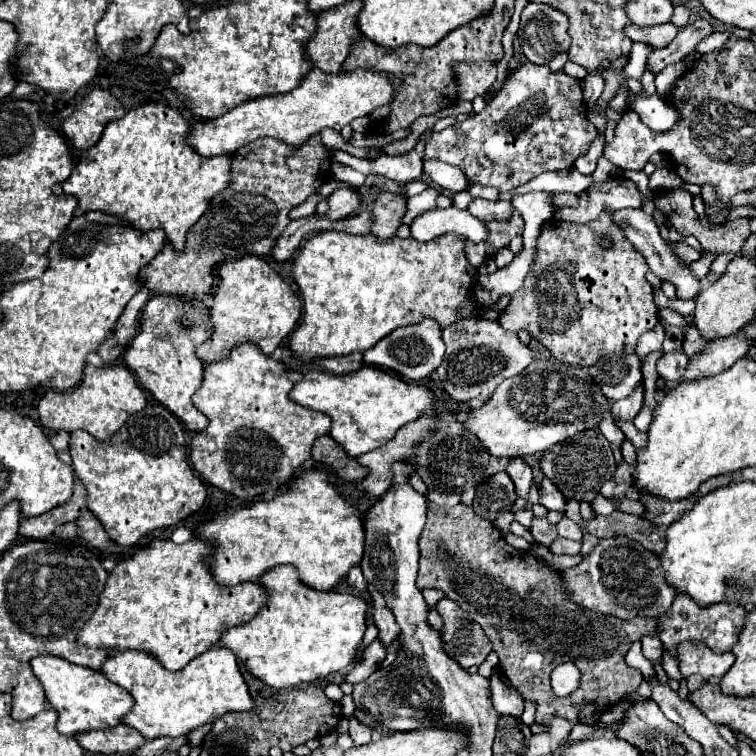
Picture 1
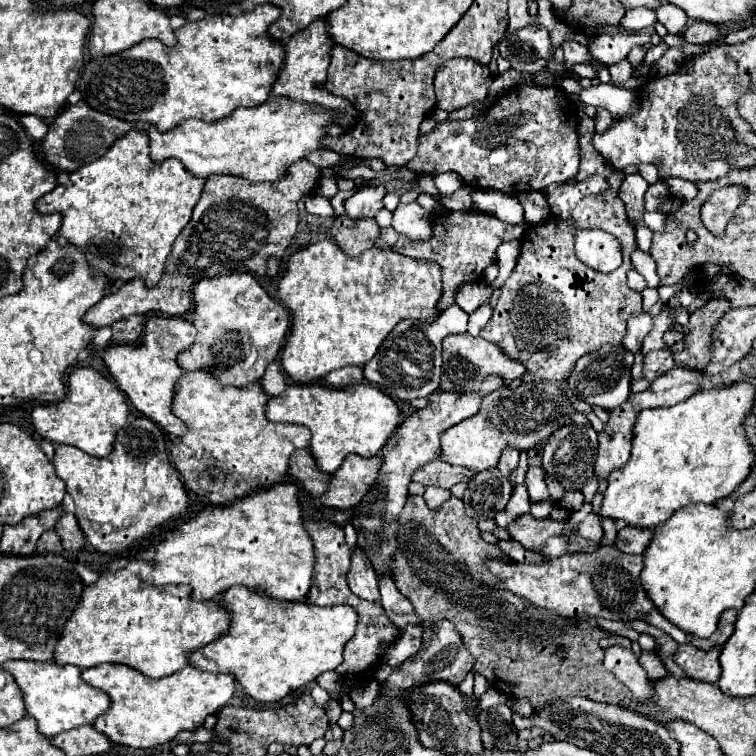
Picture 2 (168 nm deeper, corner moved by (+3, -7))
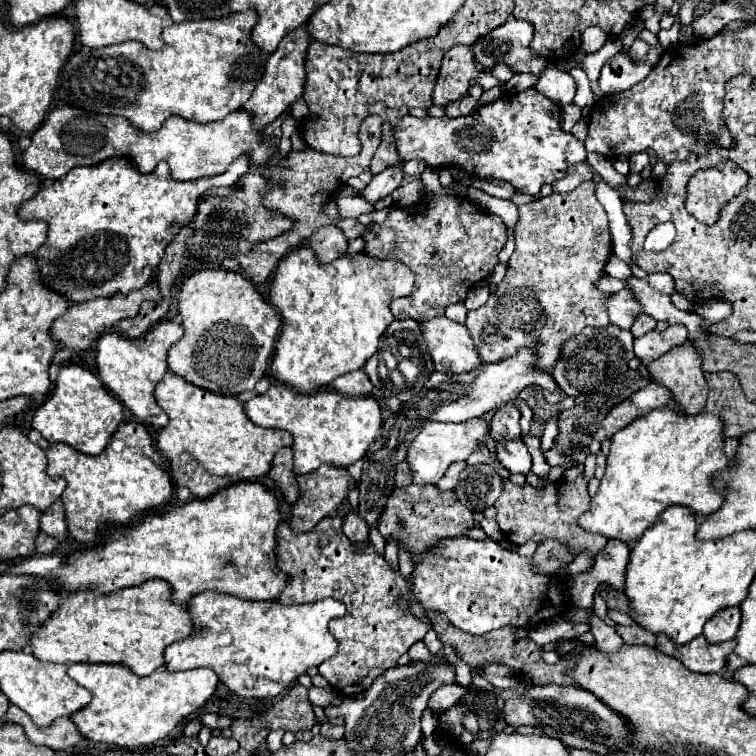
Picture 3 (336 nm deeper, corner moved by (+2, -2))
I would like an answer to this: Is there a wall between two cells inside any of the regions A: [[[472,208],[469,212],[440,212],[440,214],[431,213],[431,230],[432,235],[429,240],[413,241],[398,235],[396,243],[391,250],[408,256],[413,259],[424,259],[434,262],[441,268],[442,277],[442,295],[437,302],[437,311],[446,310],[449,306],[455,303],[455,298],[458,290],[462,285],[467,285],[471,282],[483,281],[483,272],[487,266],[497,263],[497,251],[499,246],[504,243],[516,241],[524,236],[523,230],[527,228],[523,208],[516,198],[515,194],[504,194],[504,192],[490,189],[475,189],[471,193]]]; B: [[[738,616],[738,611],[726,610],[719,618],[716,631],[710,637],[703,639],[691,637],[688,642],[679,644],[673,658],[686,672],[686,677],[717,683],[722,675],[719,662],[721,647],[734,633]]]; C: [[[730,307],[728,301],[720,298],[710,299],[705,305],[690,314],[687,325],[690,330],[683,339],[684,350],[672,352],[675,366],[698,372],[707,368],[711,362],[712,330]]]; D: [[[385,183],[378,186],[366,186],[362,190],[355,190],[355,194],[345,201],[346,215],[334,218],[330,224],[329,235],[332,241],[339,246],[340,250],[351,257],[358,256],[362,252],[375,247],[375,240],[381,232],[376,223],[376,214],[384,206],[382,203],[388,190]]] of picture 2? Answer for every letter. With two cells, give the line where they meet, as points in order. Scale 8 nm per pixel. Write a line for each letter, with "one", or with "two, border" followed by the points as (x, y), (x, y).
A: two, border (472, 211), (477, 210), (492, 214), (501, 221), (510, 224), (524, 223)
B: two, border (688, 641), (701, 649), (707, 649), (714, 645), (720, 647)
C: one
D: two, border (346, 215), (350, 218), (365, 216), (374, 218)

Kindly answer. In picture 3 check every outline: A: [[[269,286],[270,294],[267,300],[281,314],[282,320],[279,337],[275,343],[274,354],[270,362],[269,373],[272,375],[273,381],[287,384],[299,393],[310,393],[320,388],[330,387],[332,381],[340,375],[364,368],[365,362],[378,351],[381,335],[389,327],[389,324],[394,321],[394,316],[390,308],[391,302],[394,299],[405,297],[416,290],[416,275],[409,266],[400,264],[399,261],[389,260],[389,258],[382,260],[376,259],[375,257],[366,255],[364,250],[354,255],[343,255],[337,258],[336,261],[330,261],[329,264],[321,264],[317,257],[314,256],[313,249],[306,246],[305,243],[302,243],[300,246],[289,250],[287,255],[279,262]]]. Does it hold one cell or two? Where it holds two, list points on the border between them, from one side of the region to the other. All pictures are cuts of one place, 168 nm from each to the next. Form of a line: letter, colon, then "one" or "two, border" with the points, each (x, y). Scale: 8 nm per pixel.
A: one

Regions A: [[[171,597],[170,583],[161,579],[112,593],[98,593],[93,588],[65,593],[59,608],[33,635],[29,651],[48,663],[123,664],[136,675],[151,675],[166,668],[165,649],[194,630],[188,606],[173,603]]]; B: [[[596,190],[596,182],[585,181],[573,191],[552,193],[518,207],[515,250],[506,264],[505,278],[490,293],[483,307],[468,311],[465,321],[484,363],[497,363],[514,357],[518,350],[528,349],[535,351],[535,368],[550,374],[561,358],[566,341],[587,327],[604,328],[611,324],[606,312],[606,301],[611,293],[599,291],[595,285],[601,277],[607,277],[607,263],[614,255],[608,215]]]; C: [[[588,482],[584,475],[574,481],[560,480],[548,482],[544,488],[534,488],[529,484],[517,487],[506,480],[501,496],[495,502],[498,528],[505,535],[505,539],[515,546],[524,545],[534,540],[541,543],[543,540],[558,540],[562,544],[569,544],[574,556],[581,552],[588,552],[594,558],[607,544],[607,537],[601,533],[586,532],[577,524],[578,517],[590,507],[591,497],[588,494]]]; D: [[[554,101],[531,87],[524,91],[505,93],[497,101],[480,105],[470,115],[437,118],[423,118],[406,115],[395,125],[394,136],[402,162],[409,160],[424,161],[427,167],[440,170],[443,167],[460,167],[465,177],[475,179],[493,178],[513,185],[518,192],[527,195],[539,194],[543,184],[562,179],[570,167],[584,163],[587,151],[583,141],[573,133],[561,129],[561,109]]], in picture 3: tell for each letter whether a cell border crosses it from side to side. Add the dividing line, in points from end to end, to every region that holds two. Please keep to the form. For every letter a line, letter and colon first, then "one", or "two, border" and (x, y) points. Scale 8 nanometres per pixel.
A: one
B: one
C: one
D: one

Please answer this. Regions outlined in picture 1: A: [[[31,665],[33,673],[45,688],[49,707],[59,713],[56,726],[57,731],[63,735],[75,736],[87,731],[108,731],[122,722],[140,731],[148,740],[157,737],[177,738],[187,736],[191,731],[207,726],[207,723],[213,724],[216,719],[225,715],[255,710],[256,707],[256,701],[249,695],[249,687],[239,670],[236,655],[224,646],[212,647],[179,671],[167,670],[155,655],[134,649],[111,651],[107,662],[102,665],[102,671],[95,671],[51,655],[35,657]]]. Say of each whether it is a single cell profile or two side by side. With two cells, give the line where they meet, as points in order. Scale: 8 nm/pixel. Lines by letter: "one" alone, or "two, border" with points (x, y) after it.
A: two, border (101, 672), (110, 680), (122, 686), (132, 697), (132, 709), (122, 721)

